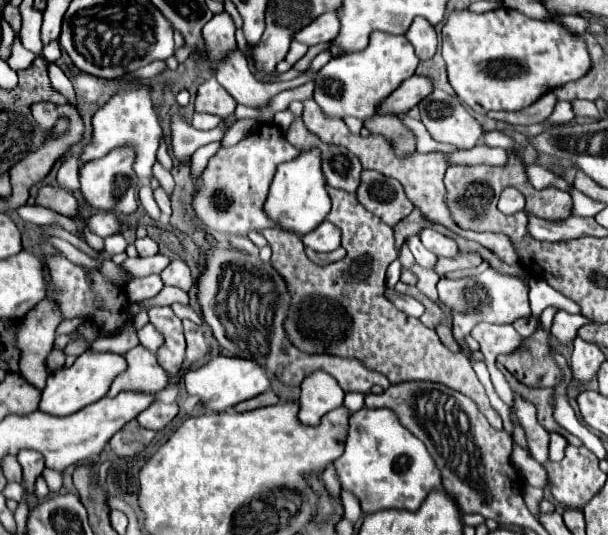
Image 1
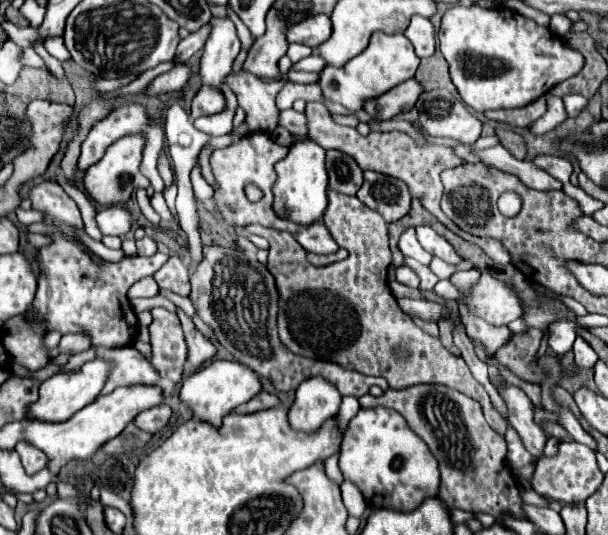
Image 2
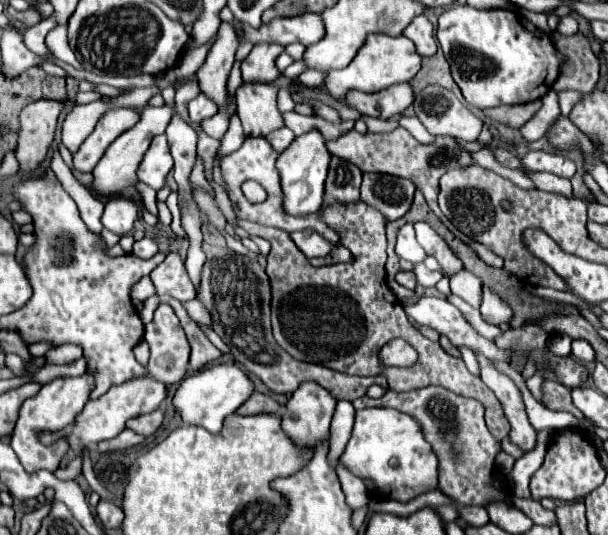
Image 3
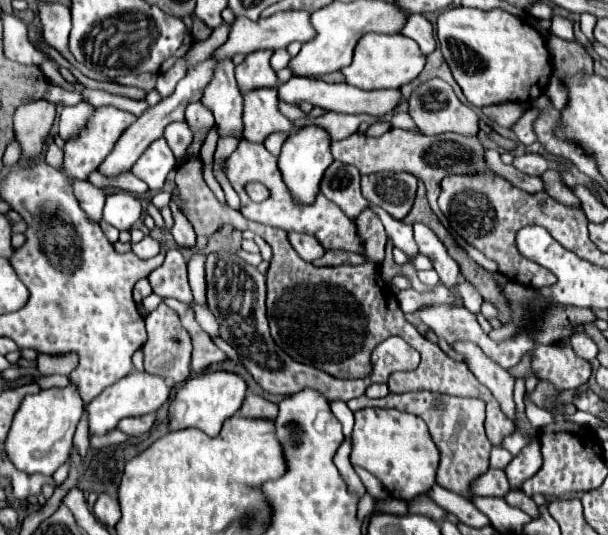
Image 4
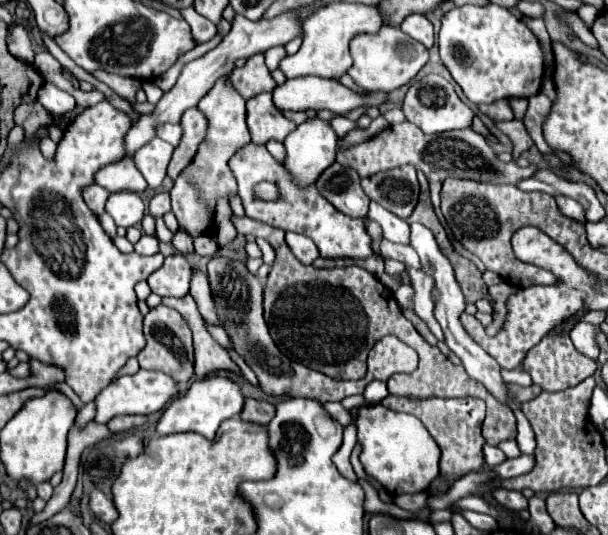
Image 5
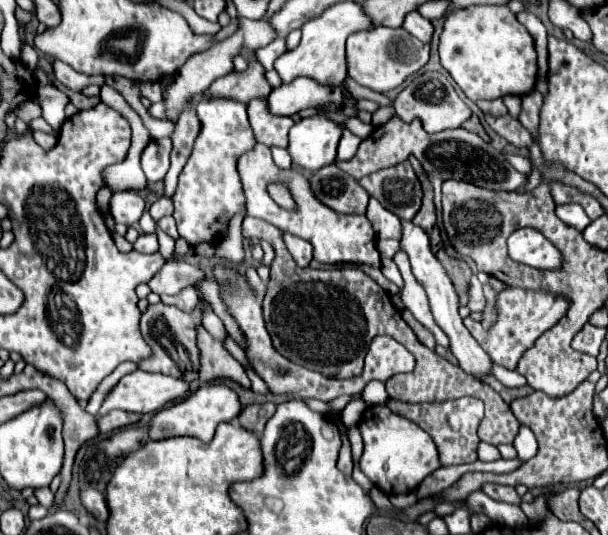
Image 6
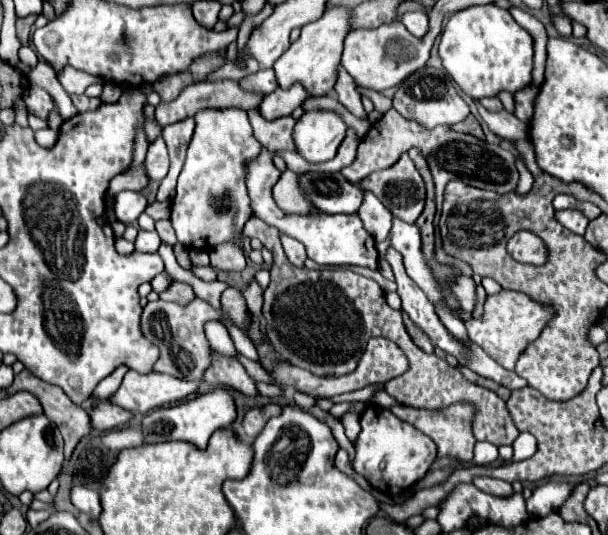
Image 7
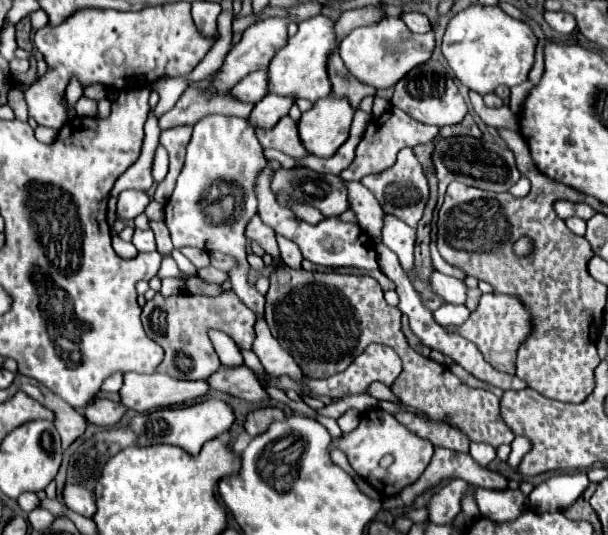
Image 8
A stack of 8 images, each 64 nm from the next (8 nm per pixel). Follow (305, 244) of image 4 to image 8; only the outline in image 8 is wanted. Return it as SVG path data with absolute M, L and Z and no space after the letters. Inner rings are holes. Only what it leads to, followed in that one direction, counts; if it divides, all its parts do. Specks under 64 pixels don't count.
M276 236L276 240L278 240L278 248L280 248L280 258L282 258L282 262L284 262L286 266L290 266L290 268L300 268L300 262L302 262L300 248L298 248L292 240L288 240L288 238L284 238L284 236Z

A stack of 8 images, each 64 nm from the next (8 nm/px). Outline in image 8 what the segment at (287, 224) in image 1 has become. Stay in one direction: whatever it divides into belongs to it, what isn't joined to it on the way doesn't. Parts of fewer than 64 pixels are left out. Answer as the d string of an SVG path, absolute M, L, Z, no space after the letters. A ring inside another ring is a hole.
M336 94L320 98L298 122L300 140L306 150L320 158L332 156L348 140L354 112L352 104Z

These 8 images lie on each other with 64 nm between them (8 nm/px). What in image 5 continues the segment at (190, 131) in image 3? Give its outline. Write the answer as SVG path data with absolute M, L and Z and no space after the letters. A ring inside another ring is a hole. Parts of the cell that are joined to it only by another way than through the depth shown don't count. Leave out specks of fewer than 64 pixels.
M158 124L156 126L156 136L170 142L172 146L178 146L180 142L180 126L178 124Z

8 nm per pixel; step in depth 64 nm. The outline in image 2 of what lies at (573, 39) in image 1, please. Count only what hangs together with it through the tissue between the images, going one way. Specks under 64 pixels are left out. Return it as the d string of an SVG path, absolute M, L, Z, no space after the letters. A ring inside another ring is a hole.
M452 6L442 16L440 24L440 50L450 64L450 76L454 86L458 88L462 100L472 106L476 112L486 110L498 110L498 108L522 108L524 104L530 104L532 100L544 96L550 92L552 86L558 82L574 76L582 64L584 58L562 44L548 28L538 26L536 22L524 18L518 12L512 12L510 8L480 8L480 6Z

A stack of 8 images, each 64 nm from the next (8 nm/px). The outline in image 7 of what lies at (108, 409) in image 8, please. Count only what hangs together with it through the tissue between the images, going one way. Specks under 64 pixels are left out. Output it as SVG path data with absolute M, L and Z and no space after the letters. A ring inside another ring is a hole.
M102 402L96 408L90 410L90 420L92 426L98 430L112 430L132 418L132 412L112 404L112 402Z

